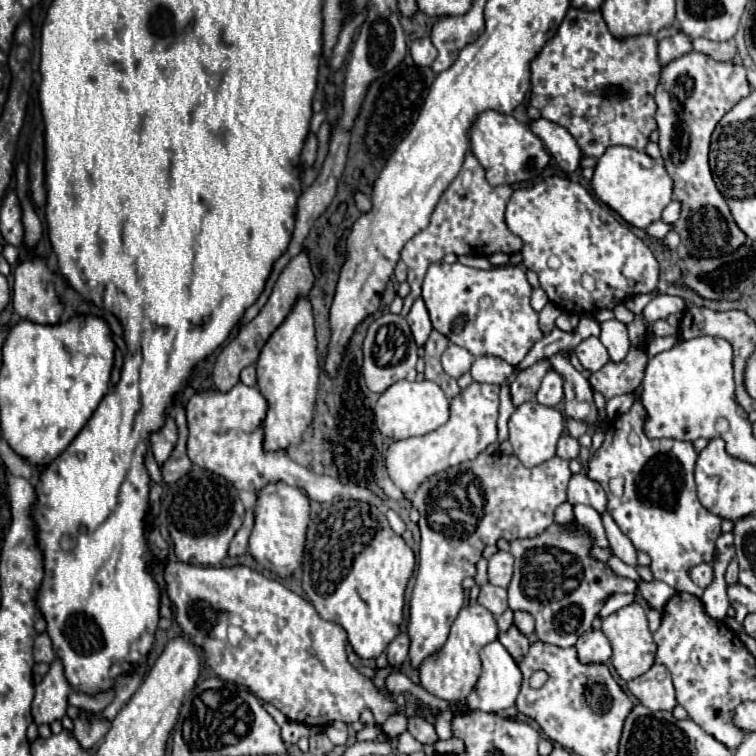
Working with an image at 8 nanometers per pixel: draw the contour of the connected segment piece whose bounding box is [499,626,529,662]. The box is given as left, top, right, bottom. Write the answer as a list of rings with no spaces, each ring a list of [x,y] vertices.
[[[511,626],[505,634],[501,634],[499,636],[499,642],[507,648],[507,652],[513,656],[515,662],[521,662],[523,656],[527,654],[527,650],[529,650],[527,638],[515,626]]]

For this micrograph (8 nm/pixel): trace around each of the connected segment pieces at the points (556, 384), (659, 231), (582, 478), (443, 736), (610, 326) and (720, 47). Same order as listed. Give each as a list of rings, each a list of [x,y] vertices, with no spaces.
[[[549,370],[545,374],[539,390],[537,390],[535,400],[539,404],[543,404],[543,406],[553,408],[553,406],[557,406],[561,402],[561,398],[563,398],[563,378],[555,370]]]
[[[657,220],[657,222],[653,222],[651,226],[647,226],[647,230],[645,230],[645,232],[647,232],[649,236],[653,236],[653,238],[659,238],[659,240],[661,240],[669,230],[671,230],[671,226],[669,226],[669,224],[663,224],[661,220]]]
[[[585,472],[571,476],[571,482],[567,486],[567,500],[571,504],[587,504],[597,512],[607,510],[607,496],[603,488],[595,480],[591,480]]]
[[[443,710],[443,714],[437,718],[437,722],[434,723],[437,735],[440,740],[448,740],[452,738],[451,721],[453,714],[451,710]]]
[[[607,320],[601,322],[601,334],[599,340],[603,342],[603,346],[607,348],[609,356],[613,362],[619,362],[625,358],[627,350],[629,350],[629,336],[627,336],[627,326],[619,320]]]
[[[705,38],[693,40],[693,50],[709,54],[713,60],[719,60],[719,62],[733,60],[733,56],[737,52],[735,44],[731,44],[731,42],[711,42],[711,40],[705,40]]]

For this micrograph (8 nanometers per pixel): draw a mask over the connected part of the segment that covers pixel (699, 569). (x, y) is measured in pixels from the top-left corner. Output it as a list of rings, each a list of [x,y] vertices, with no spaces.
[[[699,564],[691,570],[691,580],[699,588],[707,588],[713,582],[713,566],[711,564]]]

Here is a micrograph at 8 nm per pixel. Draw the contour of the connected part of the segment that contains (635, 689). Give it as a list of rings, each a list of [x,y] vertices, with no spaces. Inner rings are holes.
[[[653,664],[645,674],[627,682],[627,688],[649,710],[673,710],[677,704],[671,674],[661,664]]]

